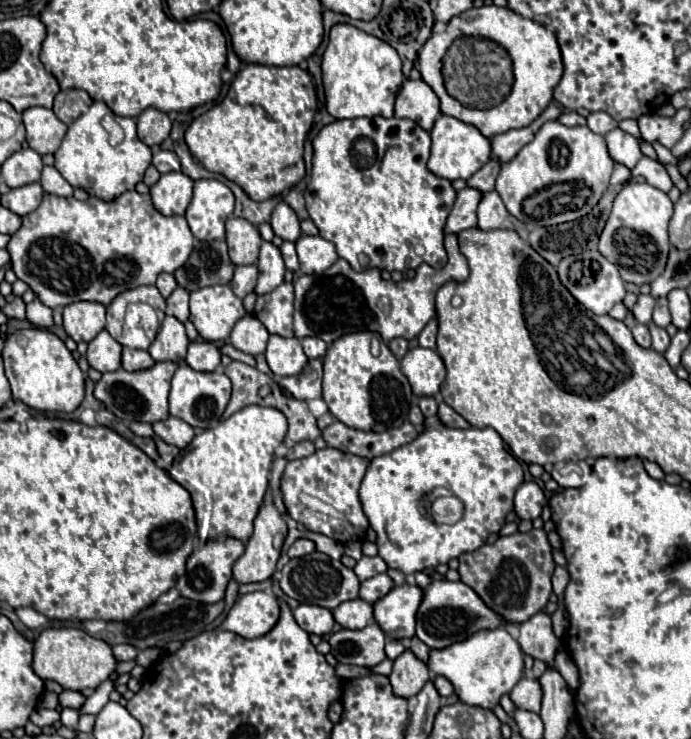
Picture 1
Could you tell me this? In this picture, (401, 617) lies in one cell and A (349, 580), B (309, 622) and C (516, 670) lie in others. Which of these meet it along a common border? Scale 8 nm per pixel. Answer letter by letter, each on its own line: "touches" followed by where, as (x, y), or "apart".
A: apart
B: apart
C: apart

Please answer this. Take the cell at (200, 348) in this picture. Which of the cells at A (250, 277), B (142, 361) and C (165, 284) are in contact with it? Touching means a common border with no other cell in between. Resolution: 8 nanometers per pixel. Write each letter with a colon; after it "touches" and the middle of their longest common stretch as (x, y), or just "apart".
A: apart
B: apart
C: apart

